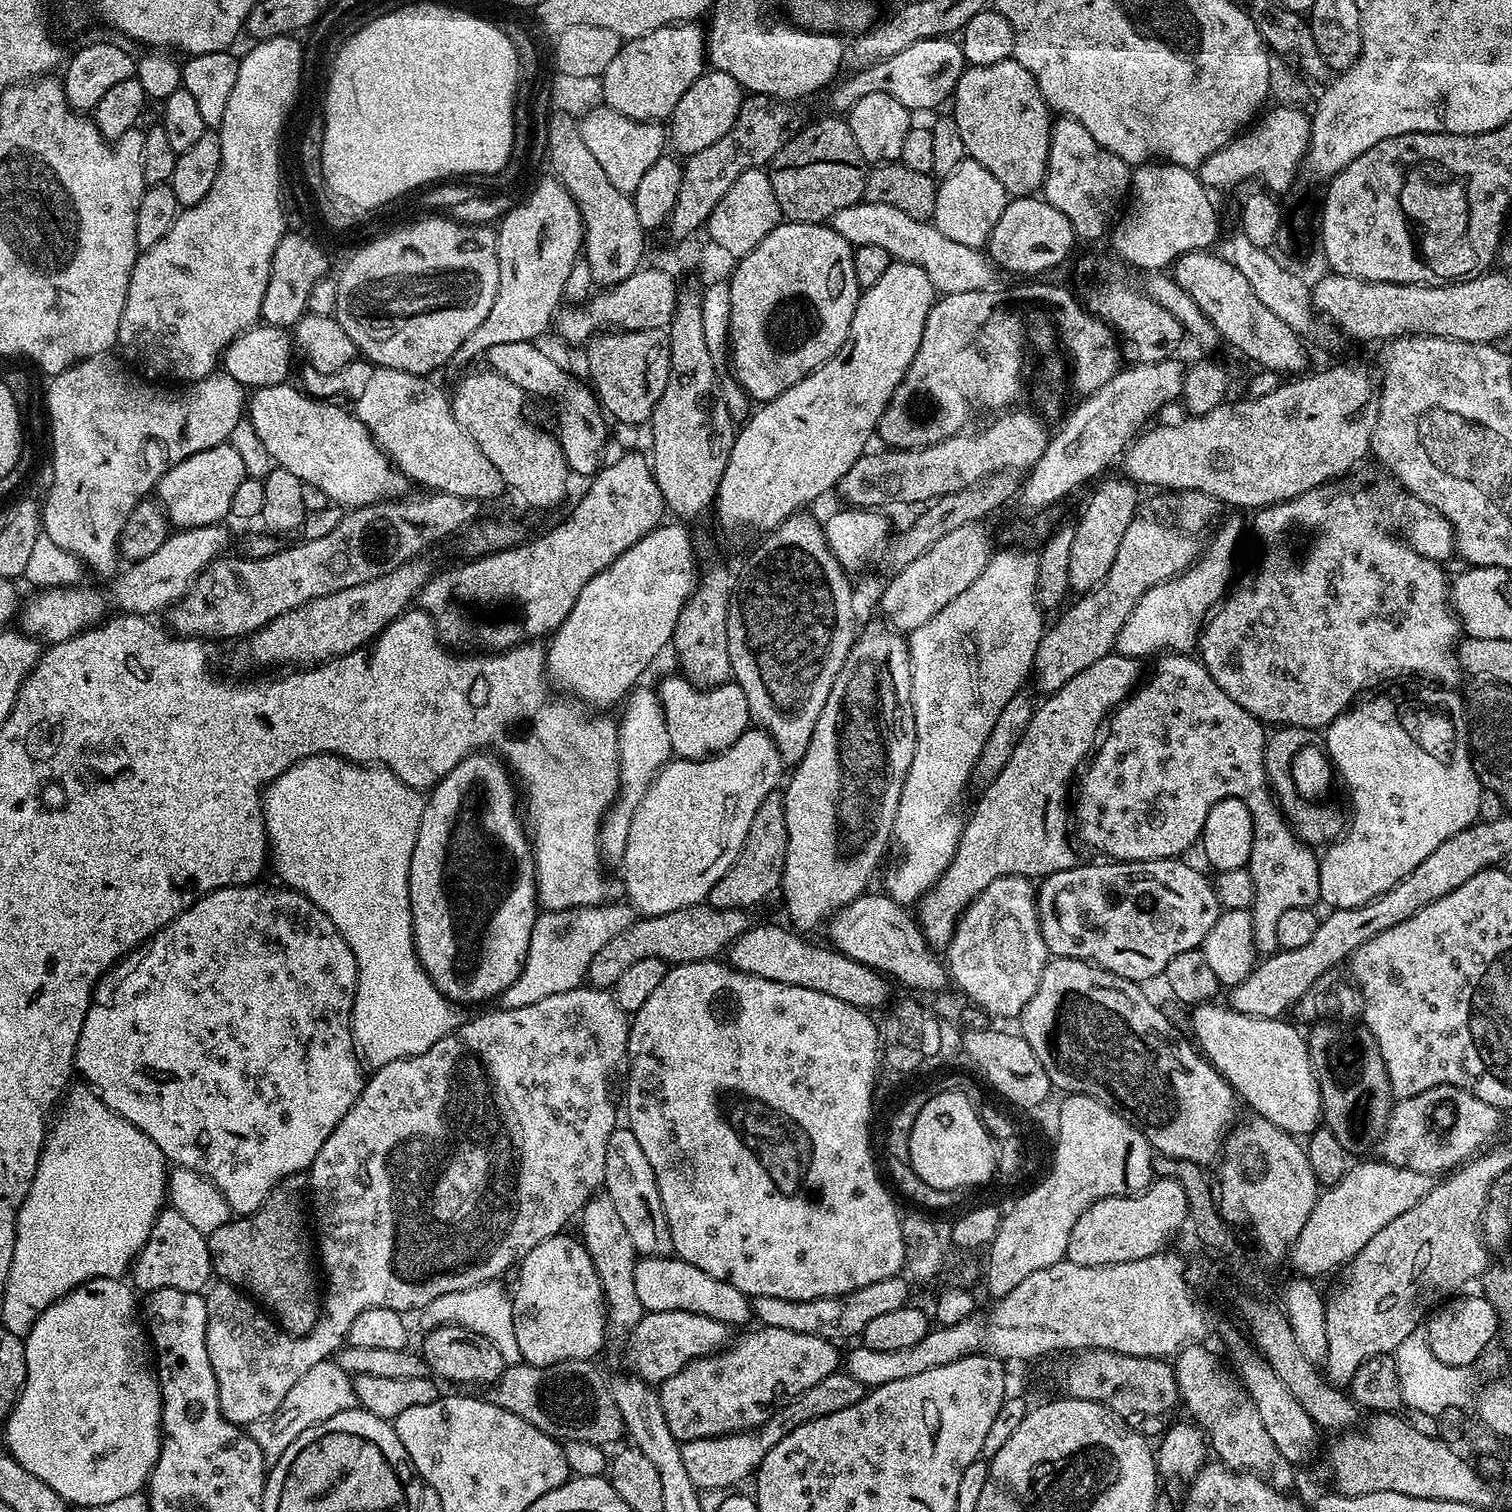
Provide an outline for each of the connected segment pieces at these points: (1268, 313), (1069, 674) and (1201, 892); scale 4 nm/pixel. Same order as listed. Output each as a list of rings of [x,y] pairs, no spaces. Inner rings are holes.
[[[1212,250],[1190,251],[1174,264],[1174,279],[1194,300],[1198,310],[1216,327],[1217,337],[1229,340],[1248,360],[1257,360],[1261,369],[1281,374],[1300,374],[1309,367],[1305,341],[1297,336],[1274,310],[1266,310],[1258,302],[1250,282],[1242,275],[1242,270],[1232,264],[1231,259],[1215,256]]]
[[[1136,515],[1130,526],[1126,526],[1126,534],[1122,534],[1114,566],[1110,566],[1103,582],[1092,591],[1083,593],[1077,604],[1069,603],[1059,613],[1060,621],[1053,628],[1051,625],[1040,639],[1034,681],[1041,688],[1041,693],[1058,691],[1070,682],[1070,678],[1074,678],[1074,674],[1078,674],[1078,670],[1086,670],[1086,666],[1098,662],[1098,658],[1109,655],[1117,647],[1126,618],[1130,618],[1134,606],[1138,606],[1138,598],[1142,598],[1146,590],[1173,580],[1196,563],[1196,540],[1195,535],[1181,530],[1175,523],[1167,524],[1156,516]]]
[[[1169,858],[1166,860],[1121,860],[1119,862],[1103,862],[1104,864],[1081,863],[1075,868],[1067,868],[1043,877],[1039,881],[1036,894],[1036,913],[1040,919],[1042,938],[1046,942],[1049,953],[1053,957],[1065,960],[1087,960],[1089,964],[1096,964],[1107,972],[1113,972],[1127,980],[1145,982],[1144,980],[1152,980],[1155,976],[1159,977],[1166,970],[1170,958],[1203,945],[1206,934],[1210,934],[1210,926],[1214,926],[1214,922],[1218,922],[1222,911],[1213,881],[1207,880],[1198,869],[1191,868],[1190,865],[1183,864],[1182,861],[1183,859],[1180,858]]]

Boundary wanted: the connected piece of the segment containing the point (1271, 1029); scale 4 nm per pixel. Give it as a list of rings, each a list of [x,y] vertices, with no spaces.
[[[1209,1002],[1191,1009],[1191,1035],[1204,1059],[1216,1067],[1228,1085],[1234,1089],[1237,1097],[1243,1103],[1245,1100],[1256,1111],[1253,1113],[1259,1119],[1269,1120],[1274,1126],[1278,1126],[1284,1132],[1291,1132],[1297,1138],[1304,1138],[1315,1132],[1322,1124],[1320,1091],[1314,1071],[1314,1060],[1310,1055],[1310,1044],[1300,1037],[1301,1029],[1295,1023],[1287,1024],[1287,1019],[1284,1018],[1259,1020],[1253,1016],[1238,1014],[1232,1007],[1221,1004]]]

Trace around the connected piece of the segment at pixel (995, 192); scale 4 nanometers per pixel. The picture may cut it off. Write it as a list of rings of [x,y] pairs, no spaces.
[[[966,158],[950,175],[939,181],[936,189],[936,205],[932,220],[946,238],[954,242],[962,242],[962,246],[983,249],[987,245],[994,226],[998,226],[998,218],[1002,218],[1002,210],[1006,210],[1010,197],[1008,192],[978,162]]]

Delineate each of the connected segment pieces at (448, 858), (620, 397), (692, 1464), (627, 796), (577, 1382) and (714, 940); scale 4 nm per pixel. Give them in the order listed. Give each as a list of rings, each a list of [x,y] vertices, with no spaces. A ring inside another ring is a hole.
[[[477,750],[462,762],[458,762],[458,766],[454,766],[454,770],[446,774],[446,778],[436,783],[422,810],[418,838],[414,842],[414,850],[410,858],[410,878],[408,879],[412,937],[420,965],[426,970],[434,986],[438,986],[440,993],[457,1006],[484,1004],[487,1000],[495,1001],[500,993],[505,992],[512,985],[514,978],[518,978],[518,974],[524,968],[524,959],[530,946],[530,934],[534,930],[534,922],[538,915],[538,901],[536,899],[536,861],[529,837],[526,835],[525,825],[522,823],[521,813],[520,816],[516,813],[516,792],[518,796],[517,785],[504,761],[491,751]]]
[[[662,328],[637,332],[612,330],[589,340],[586,351],[587,379],[605,413],[624,424],[651,421],[654,406],[658,398],[662,398],[662,390],[666,390],[666,378],[670,374],[670,342],[667,331]]]
[[[837,1370],[782,1406],[758,1428],[746,1432],[732,1432],[729,1436],[711,1436],[683,1441],[680,1445],[682,1462],[690,1474],[690,1482],[694,1482],[698,1490],[705,1490],[704,1488],[735,1489],[732,1488],[735,1484],[742,1483],[747,1476],[749,1479],[755,1473],[762,1458],[766,1458],[770,1449],[778,1442],[782,1442],[782,1438],[786,1438],[790,1430],[798,1430],[798,1426],[814,1418],[822,1418],[826,1414],[838,1414],[838,1410],[846,1410],[846,1406],[854,1406],[862,1402],[865,1395],[865,1386],[862,1382],[858,1382],[858,1378],[854,1378],[846,1370]]]
[[[637,686],[628,693],[623,705],[624,717],[619,717],[620,730],[620,795],[600,823],[600,854],[605,861],[619,861],[626,850],[626,834],[630,834],[630,818],[652,781],[673,759],[668,723],[659,695],[645,686]],[[628,704],[628,705],[627,705]]]
[[[567,1360],[566,1362],[558,1362],[554,1366],[534,1366],[533,1364],[525,1364],[523,1362],[518,1364],[513,1364],[511,1366],[505,1367],[504,1373],[496,1379],[495,1384],[491,1385],[490,1388],[490,1399],[493,1404],[496,1404],[502,1410],[510,1410],[510,1414],[518,1414],[518,1418],[522,1418],[526,1422],[530,1422],[538,1430],[542,1430],[548,1436],[553,1436],[555,1440],[565,1441],[565,1440],[581,1440],[582,1442],[590,1442],[591,1444],[599,1444],[601,1446],[609,1446],[615,1442],[619,1436],[623,1437],[625,1435],[624,1431],[624,1419],[622,1414],[618,1410],[618,1406],[614,1402],[612,1397],[612,1390],[609,1381],[604,1381],[604,1376],[595,1368],[595,1363],[592,1360]]]
[[[695,904],[682,910],[670,910],[670,914],[658,914],[637,918],[622,934],[610,938],[588,967],[587,983],[594,988],[615,989],[618,978],[630,970],[634,962],[642,958],[658,958],[669,966],[689,964],[699,960],[715,960],[720,951],[731,949],[734,941],[750,927],[749,913],[743,908],[713,908],[711,904]]]

